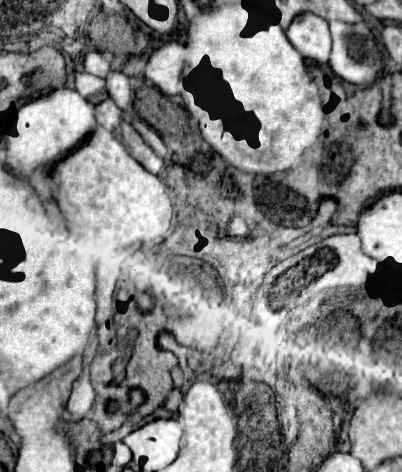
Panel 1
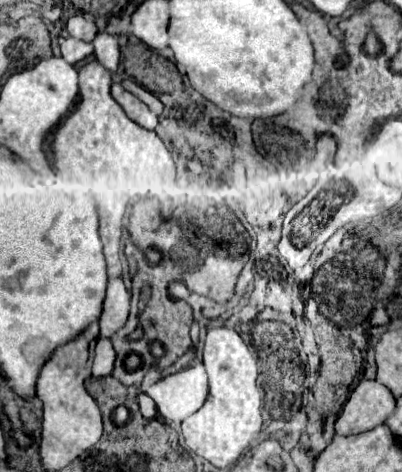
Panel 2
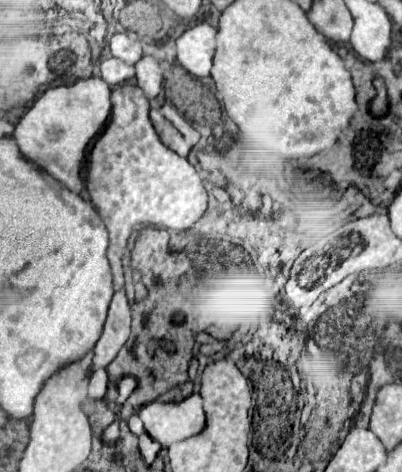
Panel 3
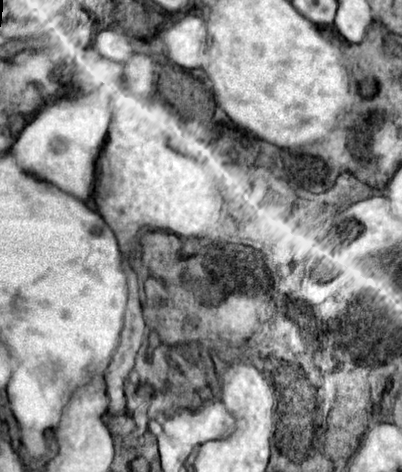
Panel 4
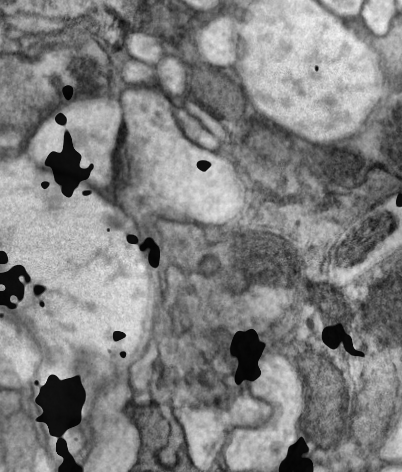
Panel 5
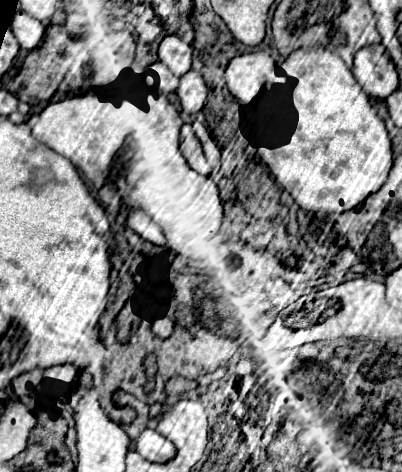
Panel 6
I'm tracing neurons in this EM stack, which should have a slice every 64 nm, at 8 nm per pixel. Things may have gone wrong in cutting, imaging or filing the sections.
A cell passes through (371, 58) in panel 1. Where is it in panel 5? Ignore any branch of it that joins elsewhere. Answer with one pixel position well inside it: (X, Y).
(380, 8)

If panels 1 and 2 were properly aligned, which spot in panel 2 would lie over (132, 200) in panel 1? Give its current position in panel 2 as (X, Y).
(129, 159)

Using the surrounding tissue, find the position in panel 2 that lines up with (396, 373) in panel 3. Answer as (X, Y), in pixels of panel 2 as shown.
(401, 322)

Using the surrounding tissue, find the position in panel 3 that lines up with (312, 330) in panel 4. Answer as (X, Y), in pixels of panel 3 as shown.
(299, 332)

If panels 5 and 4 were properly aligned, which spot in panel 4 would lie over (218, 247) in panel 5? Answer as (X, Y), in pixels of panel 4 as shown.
(197, 260)

